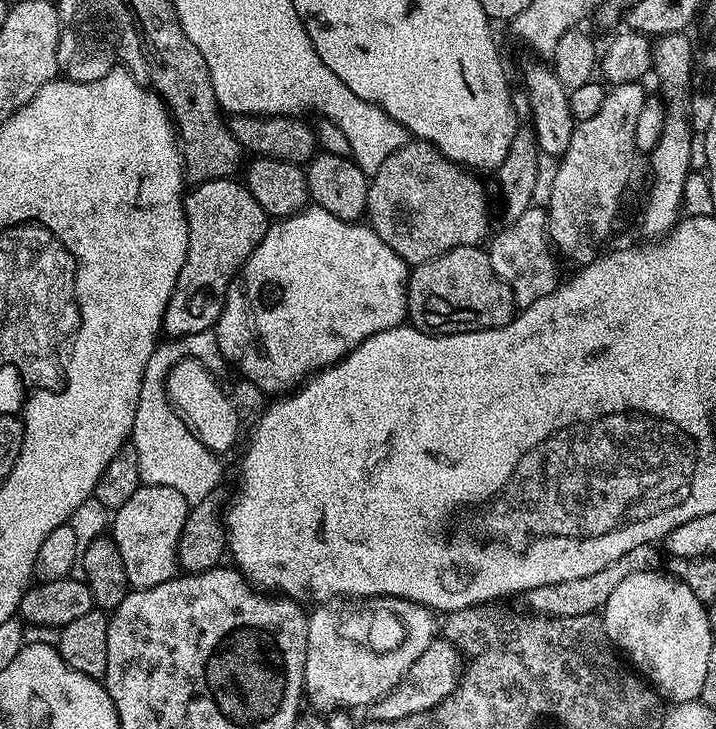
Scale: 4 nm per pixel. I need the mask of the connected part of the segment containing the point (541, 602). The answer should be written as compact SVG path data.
M656 544L634 546L634 550L622 554L622 558L602 566L598 574L589 574L586 578L574 578L574 582L562 582L554 586L535 588L526 596L529 606L532 607L529 609L538 616L577 616L578 614L599 613L604 607L606 598L610 598L610 594L614 594L616 587L625 578L630 578L630 574L657 571L661 567L660 556L662 557L662 552Z

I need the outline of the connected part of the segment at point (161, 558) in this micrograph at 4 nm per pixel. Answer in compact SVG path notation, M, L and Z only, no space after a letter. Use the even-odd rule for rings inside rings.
M144 484L137 492L130 494L130 502L126 502L126 506L115 509L110 520L110 538L118 546L118 554L122 554L122 566L126 566L126 578L133 589L162 586L162 582L177 575L176 551L189 509L188 500L182 498L178 490L170 490L170 486L157 484Z

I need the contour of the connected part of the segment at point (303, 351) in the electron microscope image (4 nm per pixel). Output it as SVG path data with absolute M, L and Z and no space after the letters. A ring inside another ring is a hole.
M309 206L296 216L285 216L269 223L266 234L262 242L250 254L250 258L244 264L241 272L232 280L230 290L226 294L224 309L220 315L220 320L215 326L215 334L218 338L220 355L224 357L229 365L232 364L240 371L239 375L243 379L254 382L254 386L264 389L268 394L288 394L297 387L298 382L303 382L322 368L329 368L331 364L336 364L344 356L349 356L363 340L370 338L374 334L382 334L382 330L401 327L405 323L408 315L408 277L410 275L409 265L404 263L372 227L364 222L353 222L334 218L326 210Z

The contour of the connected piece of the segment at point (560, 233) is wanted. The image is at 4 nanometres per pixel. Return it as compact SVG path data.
M614 84L604 93L602 106L590 118L577 123L574 134L570 138L570 146L566 146L564 155L559 157L556 173L552 176L552 185L548 188L548 238L551 247L560 252L576 266L583 266L601 255L605 247L604 239L612 232L612 222L616 211L620 208L620 199L624 196L624 187L632 176L632 167L636 164L638 153L634 142L634 129L638 127L638 114L642 111L646 99L645 85Z

